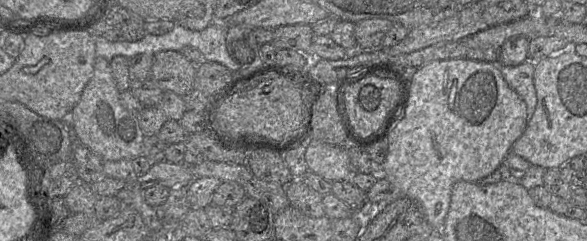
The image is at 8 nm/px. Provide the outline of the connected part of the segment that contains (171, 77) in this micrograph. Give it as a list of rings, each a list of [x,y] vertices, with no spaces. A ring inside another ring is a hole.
[[[161,51],[153,56],[149,79],[163,92],[185,96],[194,88],[196,65],[179,51]]]

